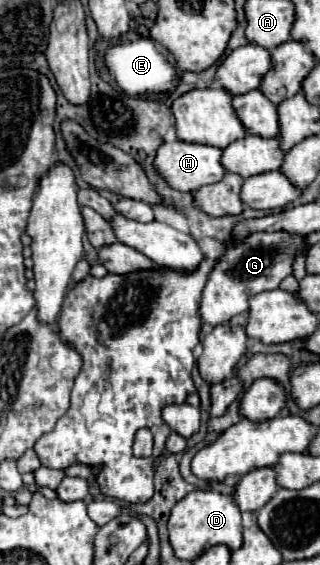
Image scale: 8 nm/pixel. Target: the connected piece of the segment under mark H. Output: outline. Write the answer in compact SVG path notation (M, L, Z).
M173 141L173 143L163 143L157 149L155 157L155 167L157 171L167 179L167 183L177 189L177 191L197 191L203 185L217 183L223 179L227 169L221 165L221 153L223 149L213 147L213 145L201 145L201 143L187 143L187 141Z

